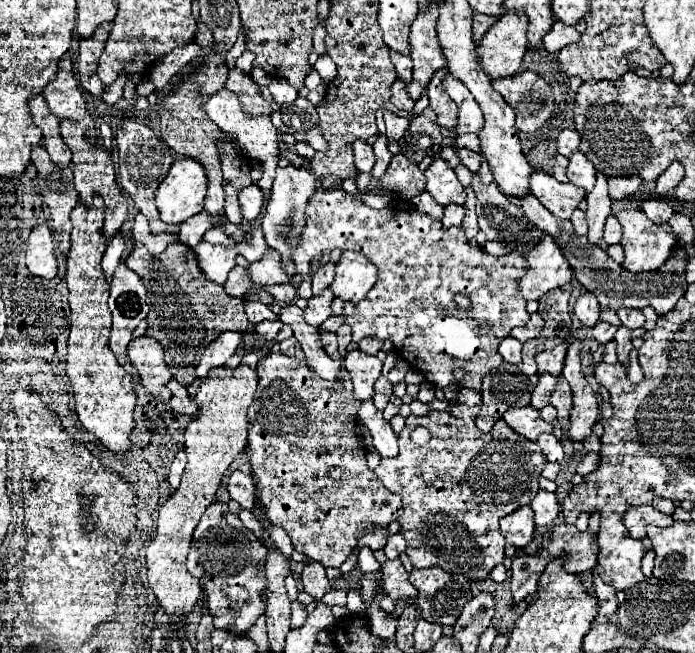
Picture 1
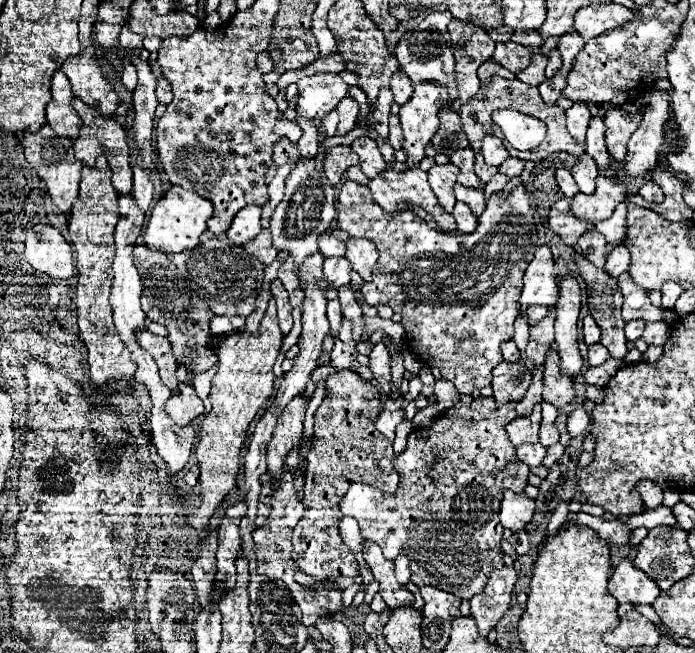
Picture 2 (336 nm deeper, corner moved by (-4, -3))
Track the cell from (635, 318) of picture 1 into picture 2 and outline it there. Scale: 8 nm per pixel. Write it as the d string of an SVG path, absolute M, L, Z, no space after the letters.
M636 319L636 321L628 321L626 323L626 339L628 341L636 341L640 335L642 335L642 329L644 329L644 325L646 325L646 321L642 321L642 319Z

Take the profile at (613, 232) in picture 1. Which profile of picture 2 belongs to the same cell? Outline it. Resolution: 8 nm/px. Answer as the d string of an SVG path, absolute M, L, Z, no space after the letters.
M620 243L620 245L616 245L616 247L610 251L604 269L606 269L612 277L618 277L620 273L628 271L628 265L630 265L630 251L626 249L626 245Z

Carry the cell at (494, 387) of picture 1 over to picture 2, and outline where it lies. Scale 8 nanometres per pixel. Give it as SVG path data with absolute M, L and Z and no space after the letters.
M500 363L492 371L492 389L496 405L520 401L530 385L530 371L524 363Z

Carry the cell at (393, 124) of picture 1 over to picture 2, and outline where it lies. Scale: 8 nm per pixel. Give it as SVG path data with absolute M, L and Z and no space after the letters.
M390 115L390 135L388 135L388 141L394 149L402 149L402 127L400 127L400 121L398 117Z

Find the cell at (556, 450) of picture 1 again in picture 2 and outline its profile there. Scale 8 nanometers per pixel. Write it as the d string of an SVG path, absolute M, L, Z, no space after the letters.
M534 443L534 445L522 445L520 449L516 449L518 453L518 459L524 461L526 465L530 467L540 467L544 457L546 457L546 447L540 445L540 443Z

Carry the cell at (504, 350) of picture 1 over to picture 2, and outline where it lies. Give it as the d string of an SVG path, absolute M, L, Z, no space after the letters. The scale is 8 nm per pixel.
M514 341L502 343L502 357L504 357L504 361L520 361L520 349L516 347Z

